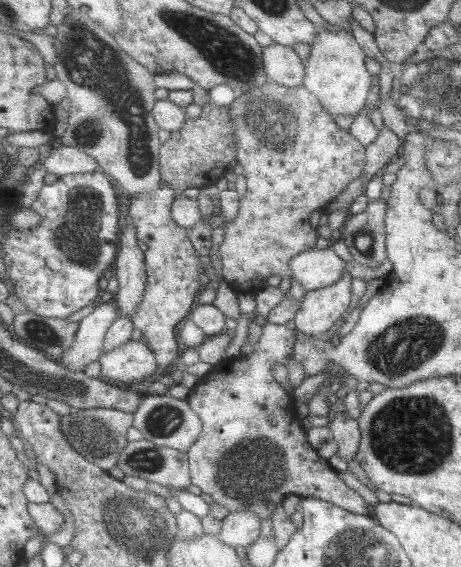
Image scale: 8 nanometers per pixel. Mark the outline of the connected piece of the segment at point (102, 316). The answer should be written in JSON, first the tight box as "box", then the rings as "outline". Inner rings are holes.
{"box":[60,300,120,371],"outline":[[[115,300],[99,304],[80,322],[81,329],[76,343],[60,361],[74,371],[84,371],[90,363],[101,361],[108,333],[120,316]]]}

